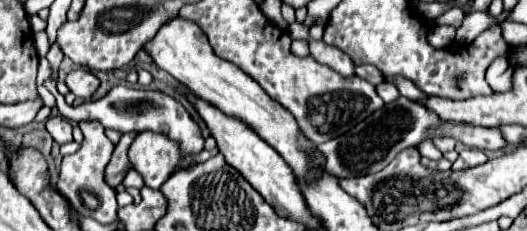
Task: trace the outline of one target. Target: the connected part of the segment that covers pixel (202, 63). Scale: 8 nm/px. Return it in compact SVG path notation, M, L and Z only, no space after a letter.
M176 17L170 23L166 23L164 27L160 27L156 37L150 39L144 45L144 49L152 55L154 63L160 69L168 71L174 79L184 83L194 95L198 95L200 99L206 99L208 103L218 107L222 113L248 123L248 127L260 139L264 139L274 151L278 151L278 155L290 165L290 169L294 171L294 177L298 181L302 181L308 175L308 171L318 173L320 167L324 167L324 155L316 149L314 143L310 143L310 139L306 139L302 135L300 127L296 125L294 115L290 115L290 111L286 111L286 107L282 107L278 101L274 101L238 65L218 57L214 53L214 49L210 47L204 31L196 23Z

